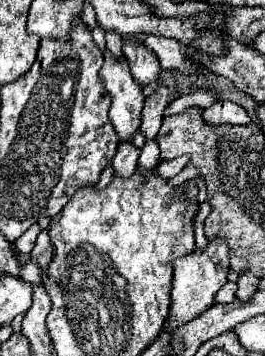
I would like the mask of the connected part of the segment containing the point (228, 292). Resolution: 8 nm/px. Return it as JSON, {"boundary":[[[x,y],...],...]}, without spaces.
{"boundary":[[[224,283],[224,287],[220,287],[220,291],[216,293],[218,303],[230,303],[234,299],[236,299],[236,283]]]}

